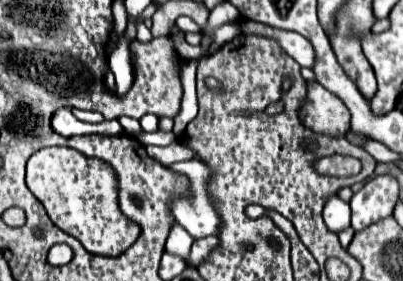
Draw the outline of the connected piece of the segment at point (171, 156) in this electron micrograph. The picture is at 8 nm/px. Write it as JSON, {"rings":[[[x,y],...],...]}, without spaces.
{"rings":[[[177,140],[166,147],[148,145],[146,146],[146,151],[150,157],[153,157],[153,159],[159,161],[164,166],[195,157],[195,153],[190,148]]]}

